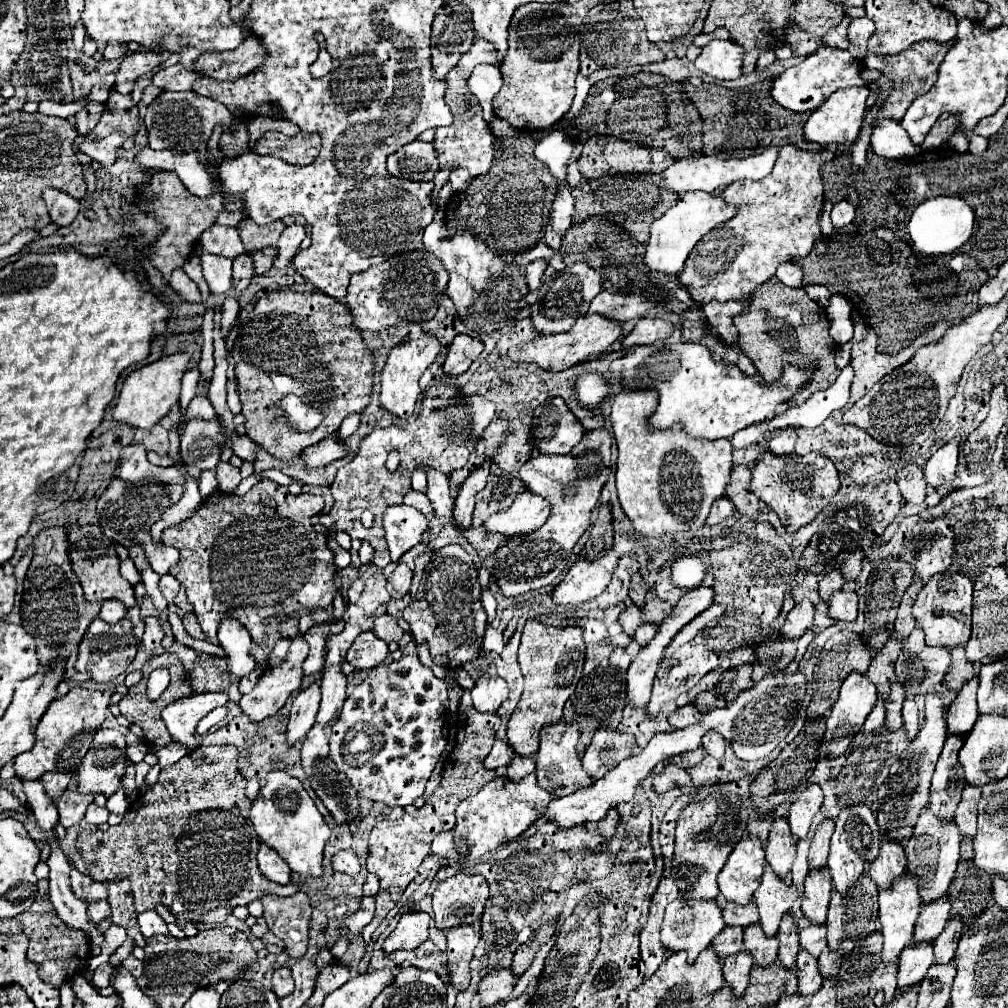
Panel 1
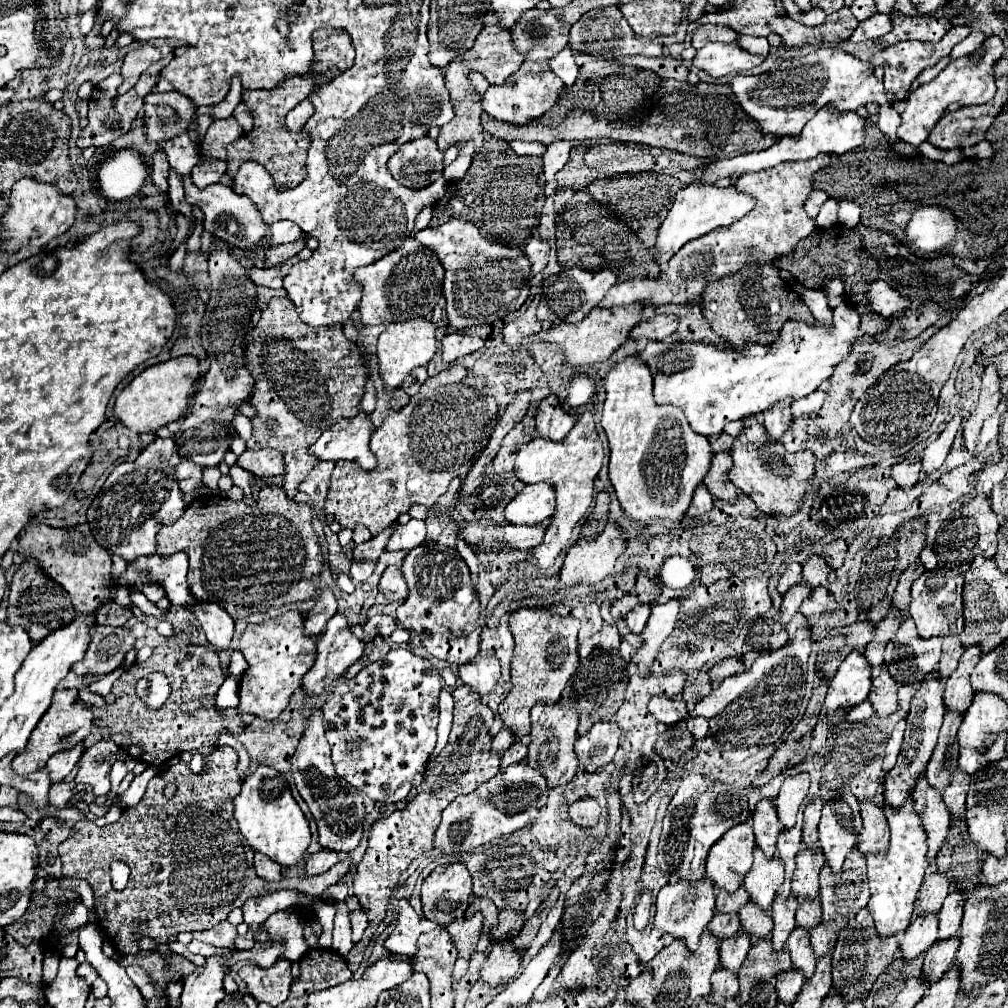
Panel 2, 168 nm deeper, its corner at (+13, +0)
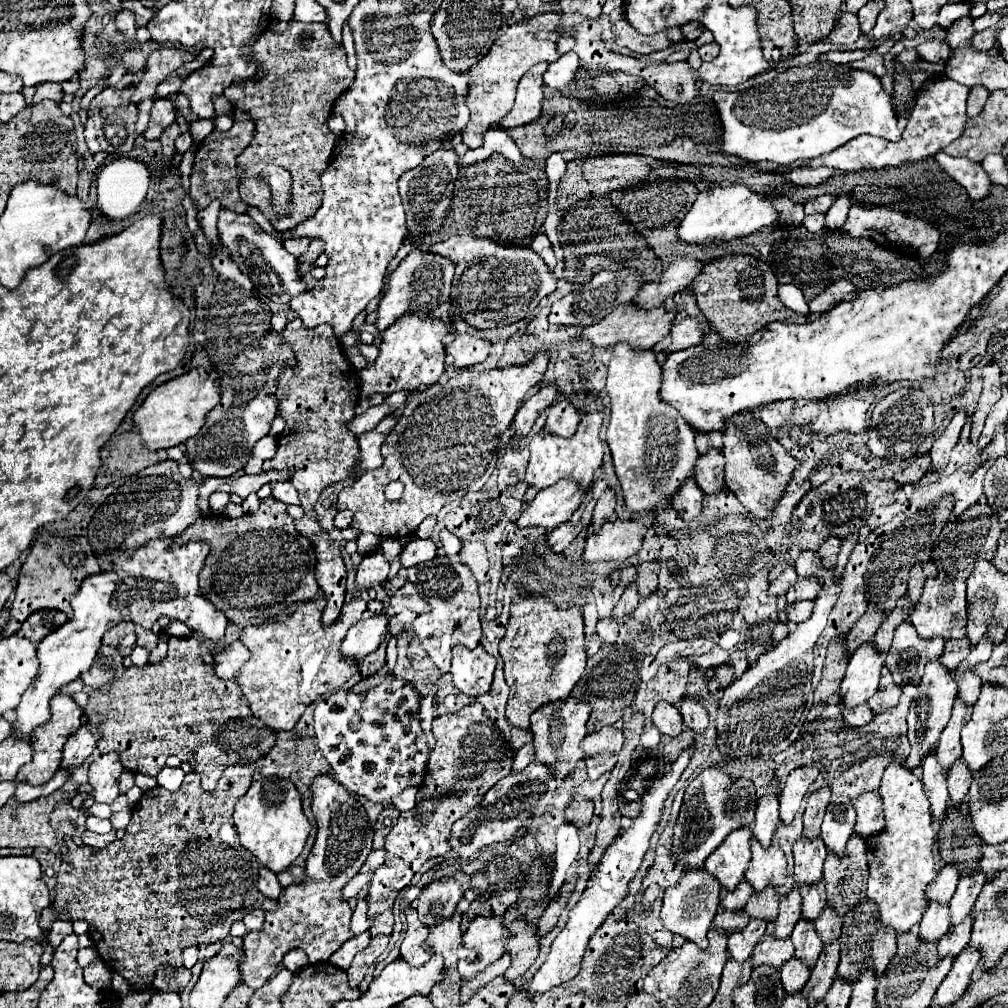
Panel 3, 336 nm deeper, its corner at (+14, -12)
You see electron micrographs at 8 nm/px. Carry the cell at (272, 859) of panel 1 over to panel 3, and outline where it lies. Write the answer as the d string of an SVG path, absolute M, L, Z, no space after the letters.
M263 868L263 870L259 872L259 882L257 882L257 886L259 886L259 890L261 890L267 898L277 900L279 894L281 894L281 884L279 884L277 876L275 876L271 870L267 870L267 868Z

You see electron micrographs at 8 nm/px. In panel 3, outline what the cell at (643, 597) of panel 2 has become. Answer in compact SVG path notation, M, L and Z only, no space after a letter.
M647 562L637 566L639 574L637 574L637 586L639 586L639 594L645 598L651 592L657 590L657 574L659 574L659 564L657 562Z

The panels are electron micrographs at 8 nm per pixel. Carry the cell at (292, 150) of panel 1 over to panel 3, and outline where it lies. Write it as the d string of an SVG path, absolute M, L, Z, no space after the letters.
M291 20L289 30L283 34L267 30L261 34L257 44L253 44L253 52L249 56L259 68L265 66L265 78L247 82L245 86L231 84L223 92L235 108L249 112L257 124L253 142L237 158L241 168L241 198L271 218L271 192L259 174L267 164L277 164L289 170L295 184L289 204L291 216L271 220L275 230L285 232L295 228L301 220L305 220L305 216L313 216L313 212L321 206L323 188L319 176L325 170L325 164L329 164L335 144L335 134L329 130L327 122L335 100L349 88L355 72L347 66L343 46L333 42L328 27L323 23L302 26Z

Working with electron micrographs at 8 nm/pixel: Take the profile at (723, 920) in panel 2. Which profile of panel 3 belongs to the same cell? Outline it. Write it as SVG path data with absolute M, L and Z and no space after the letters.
M723 908L717 912L715 920L713 920L713 926L719 928L719 930L727 930L727 932L735 932L735 930L741 930L745 928L749 922L749 914L745 910L741 912L725 912Z

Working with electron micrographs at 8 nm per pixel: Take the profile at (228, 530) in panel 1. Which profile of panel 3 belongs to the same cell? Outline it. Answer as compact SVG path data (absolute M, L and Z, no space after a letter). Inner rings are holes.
M275 498L261 500L259 510L245 514L243 518L205 514L177 536L177 544L185 544L189 540L205 540L211 544L199 586L203 596L209 598L229 622L247 626L255 620L269 620L291 602L299 604L313 600L319 590L315 580L315 550L311 542L295 530L295 522L287 514L287 506ZM277 576L283 576L291 584L297 582L285 598L277 598L273 592Z

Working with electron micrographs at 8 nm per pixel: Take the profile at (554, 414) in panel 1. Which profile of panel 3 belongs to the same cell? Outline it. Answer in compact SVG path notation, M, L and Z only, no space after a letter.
M563 398L563 400L559 400L559 404L553 404L549 408L545 432L553 432L557 436L571 438L577 430L579 420L581 420L581 414L577 412L577 408L569 400Z

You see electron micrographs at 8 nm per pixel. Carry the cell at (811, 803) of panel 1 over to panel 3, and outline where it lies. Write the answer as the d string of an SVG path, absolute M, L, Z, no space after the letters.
M801 766L801 768L795 768L789 774L789 778L787 778L787 782L785 782L785 786L779 794L779 798L781 798L781 808L779 810L781 810L781 820L783 822L787 822L787 824L793 822L809 784L815 782L817 774L819 774L819 770L815 766Z

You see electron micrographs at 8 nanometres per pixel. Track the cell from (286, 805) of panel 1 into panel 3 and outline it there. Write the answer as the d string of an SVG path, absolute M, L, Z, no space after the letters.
M263 776L251 784L247 794L235 804L233 824L239 834L239 842L247 848L265 868L281 872L301 854L305 840L311 832L311 822L303 814L301 794L291 780Z

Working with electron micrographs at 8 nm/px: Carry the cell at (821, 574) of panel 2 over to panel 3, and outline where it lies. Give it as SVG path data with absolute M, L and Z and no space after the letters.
M803 550L799 554L799 558L795 560L795 570L797 570L799 578L805 578L805 576L823 578L823 574L825 574L825 568L823 568L817 552L811 552L811 550Z

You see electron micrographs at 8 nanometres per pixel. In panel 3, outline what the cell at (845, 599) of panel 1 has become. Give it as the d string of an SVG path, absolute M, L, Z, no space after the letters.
M809 600L793 602L793 604L787 604L787 606L785 606L787 618L789 618L791 622L795 622L795 624L805 622L805 620L811 616L811 610L813 610L813 602L809 602Z

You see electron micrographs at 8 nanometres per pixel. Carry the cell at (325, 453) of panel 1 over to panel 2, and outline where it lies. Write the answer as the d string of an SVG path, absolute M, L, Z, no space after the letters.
M358 414L354 420L340 420L338 424L330 426L312 446L310 446L310 454L318 456L318 460L356 460L362 468L374 468L376 466L376 458L372 456L368 442L370 442L370 434L372 434L372 426L366 414Z

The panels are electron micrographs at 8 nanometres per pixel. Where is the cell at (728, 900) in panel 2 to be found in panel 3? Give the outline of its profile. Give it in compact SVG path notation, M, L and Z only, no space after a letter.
M745 878L741 880L741 884L733 892L721 888L721 908L725 908L725 910L741 910L751 894L753 894L753 888L749 888L749 882Z

